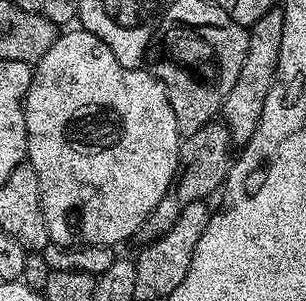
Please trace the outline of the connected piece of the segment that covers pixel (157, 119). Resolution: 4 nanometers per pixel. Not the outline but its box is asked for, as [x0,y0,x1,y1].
[23,28,181,247]

